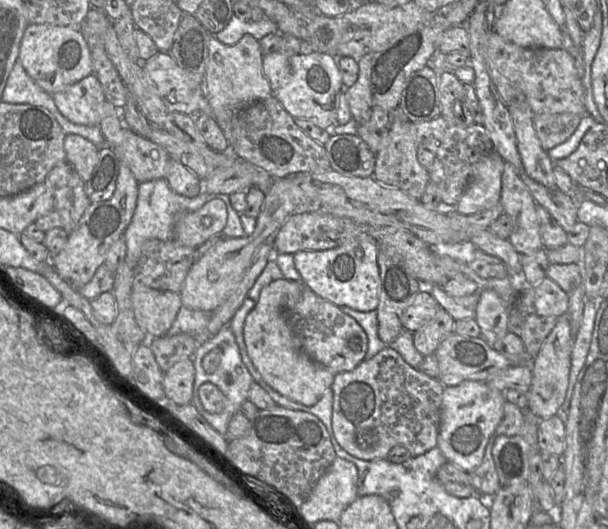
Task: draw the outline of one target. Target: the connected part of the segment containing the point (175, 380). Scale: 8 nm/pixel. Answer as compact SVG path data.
M192 359L176 362L164 373L163 390L165 396L177 404L190 404L193 397L195 367Z

